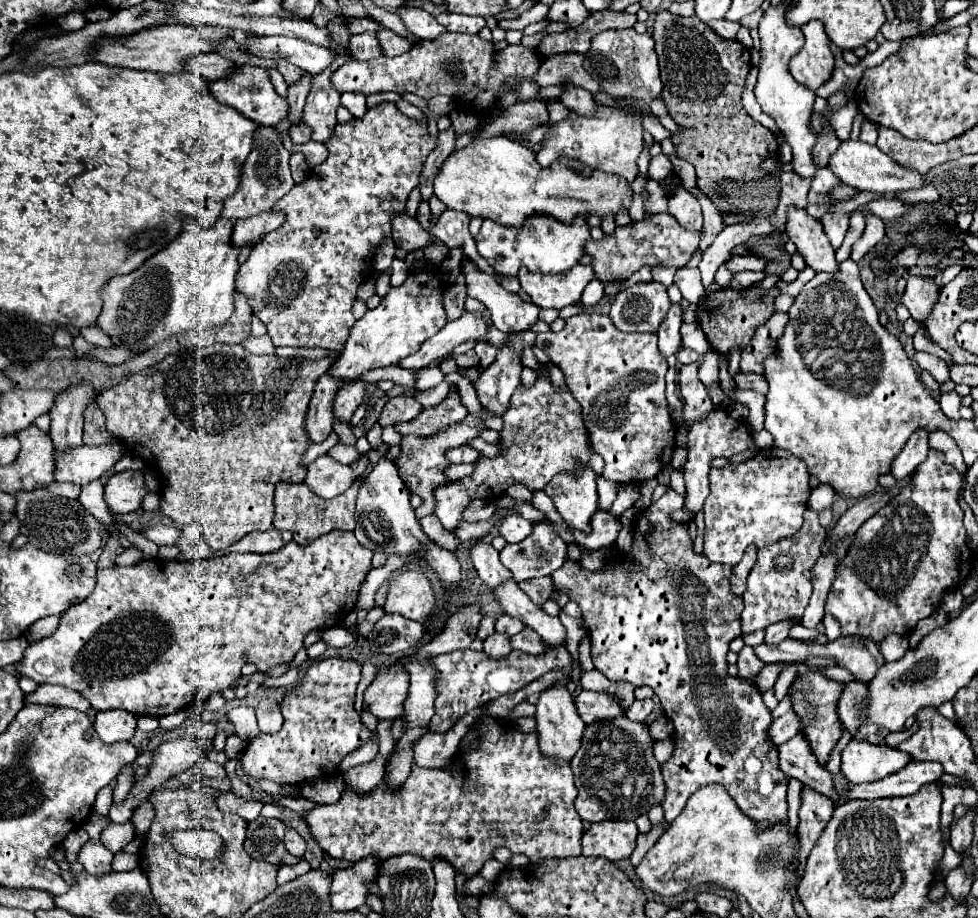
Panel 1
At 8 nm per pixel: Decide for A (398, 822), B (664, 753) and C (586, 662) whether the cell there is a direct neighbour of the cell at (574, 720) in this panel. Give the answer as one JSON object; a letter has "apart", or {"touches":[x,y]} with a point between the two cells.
{"A":{"touches":[546,754]},"B":"apart","C":"apart"}

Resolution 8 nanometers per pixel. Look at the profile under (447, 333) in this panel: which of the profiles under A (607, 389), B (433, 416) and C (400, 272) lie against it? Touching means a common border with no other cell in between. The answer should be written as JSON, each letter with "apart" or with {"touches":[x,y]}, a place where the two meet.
{"A":"apart","B":"apart","C":"apart"}

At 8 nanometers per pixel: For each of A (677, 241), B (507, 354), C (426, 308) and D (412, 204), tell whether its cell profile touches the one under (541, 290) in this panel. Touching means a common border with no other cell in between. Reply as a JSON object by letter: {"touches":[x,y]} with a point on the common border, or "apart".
{"A":{"touches":[593,270]},"B":"apart","C":"apart","D":"apart"}

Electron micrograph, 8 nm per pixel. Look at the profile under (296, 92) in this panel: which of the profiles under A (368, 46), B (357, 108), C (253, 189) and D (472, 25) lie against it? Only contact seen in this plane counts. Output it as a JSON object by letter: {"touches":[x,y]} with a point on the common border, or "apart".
{"A":"apart","B":"apart","C":"apart","D":"apart"}

